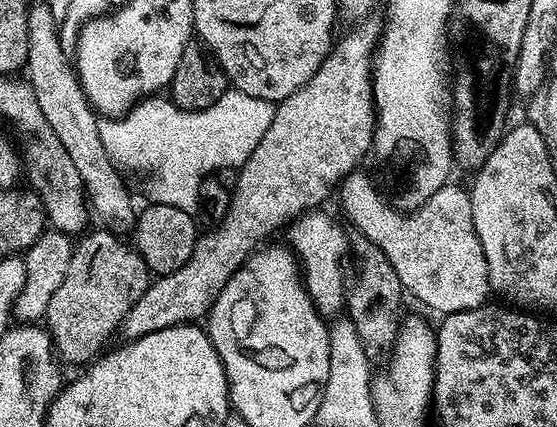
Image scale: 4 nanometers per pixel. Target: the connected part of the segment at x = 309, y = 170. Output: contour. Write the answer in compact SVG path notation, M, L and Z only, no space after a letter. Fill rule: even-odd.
M375 17L360 19L358 23L350 28L351 32L349 32L340 43L338 40L338 42L332 46L331 51L325 57L325 61L321 65L321 69L317 69L317 73L313 73L313 77L309 77L309 81L305 85L301 85L301 89L297 89L297 93L293 93L289 98L284 99L282 103L276 106L275 117L271 122L269 129L265 131L265 137L261 137L257 149L253 151L249 157L249 161L245 161L243 166L238 168L237 175L239 175L239 180L236 181L235 185L233 184L231 204L228 207L228 212L225 213L224 219L209 229L212 231L207 231L204 235L202 232L202 234L196 238L193 253L189 257L189 261L185 261L185 265L181 265L181 269L177 269L168 275L158 276L158 278L152 282L151 286L147 288L147 292L131 306L121 328L121 335L124 335L122 337L124 340L130 341L133 339L140 339L149 333L157 333L166 327L178 327L181 323L194 324L196 321L202 320L207 312L211 310L212 305L217 301L221 289L225 289L225 285L229 285L229 277L233 277L233 273L239 271L240 267L247 262L249 256L256 250L256 248L260 245L266 244L268 240L270 240L267 238L269 238L274 231L281 230L283 226L284 230L288 225L294 223L299 216L306 215L309 211L322 208L324 206L323 202L325 202L330 195L332 198L333 192L338 188L339 184L343 182L343 178L362 164L359 162L366 157L367 151L369 155L375 141L376 110L375 89L373 86L373 60L377 55L377 48L381 42L383 28L384 24L380 22L380 20L378 23L378 21L375 20Z

